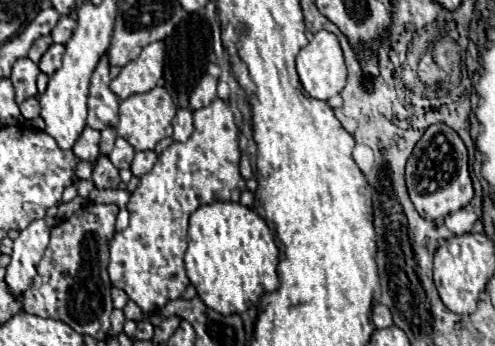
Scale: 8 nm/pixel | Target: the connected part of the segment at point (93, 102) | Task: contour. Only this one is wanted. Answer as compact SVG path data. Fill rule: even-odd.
M104 54L92 74L90 80L90 96L88 96L88 126L94 130L104 130L108 126L118 124L118 98L110 92L110 62L108 54Z

